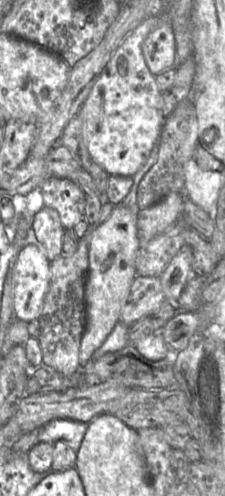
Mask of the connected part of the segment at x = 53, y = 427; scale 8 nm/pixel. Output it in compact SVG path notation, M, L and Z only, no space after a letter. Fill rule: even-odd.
M66 418L54 419L45 424L37 437L37 442L55 443L63 439L77 452L88 428L88 422Z

